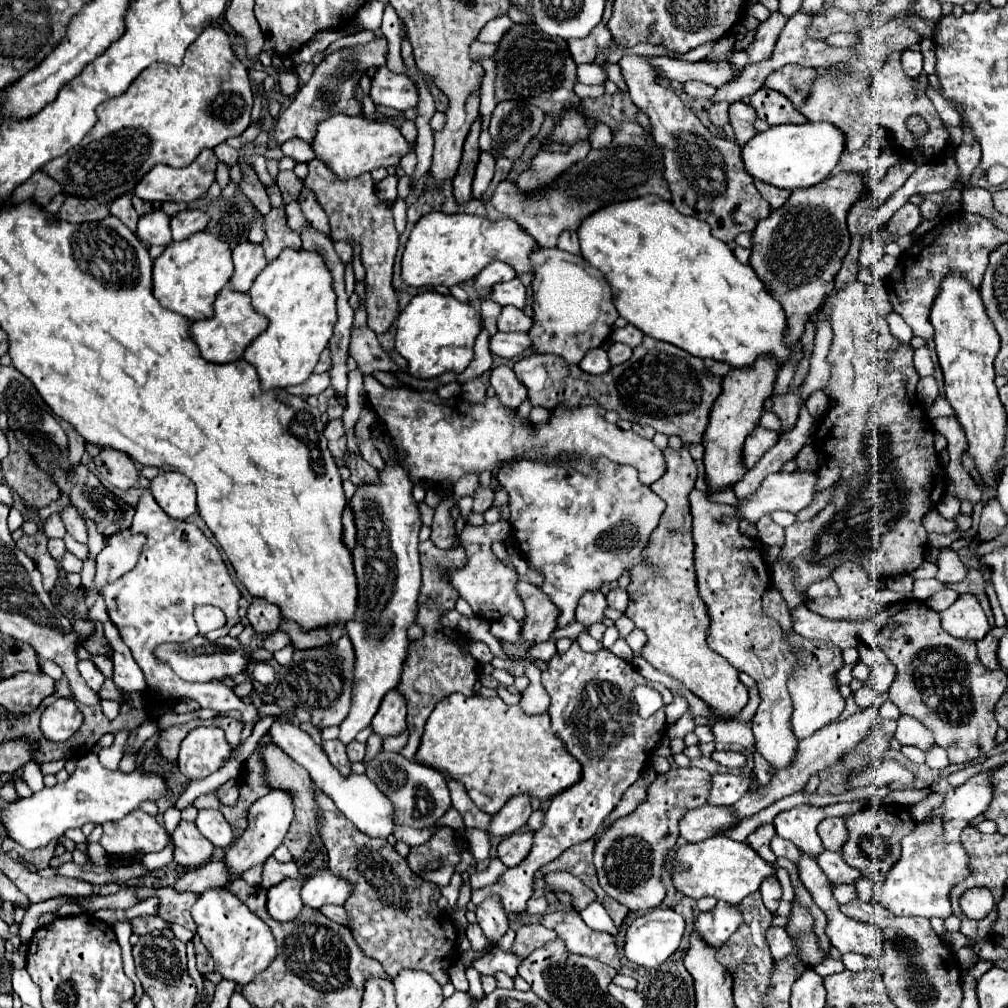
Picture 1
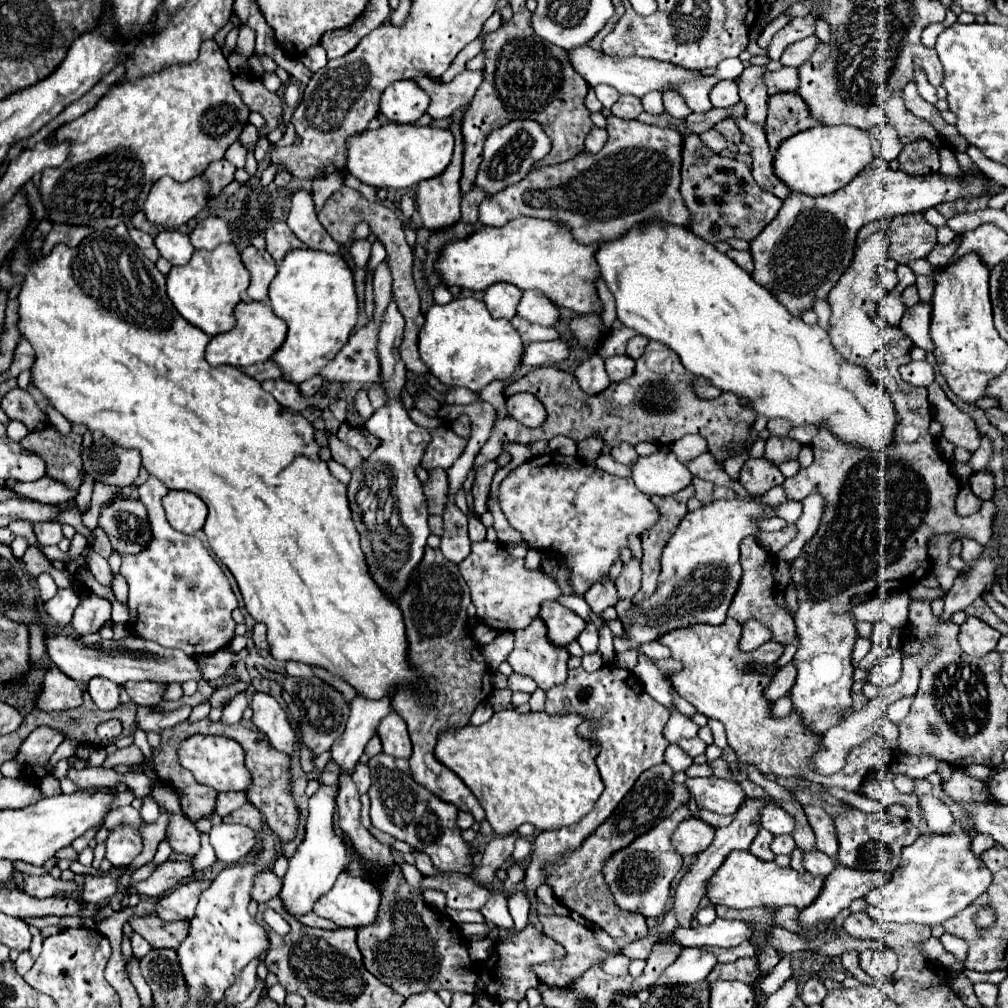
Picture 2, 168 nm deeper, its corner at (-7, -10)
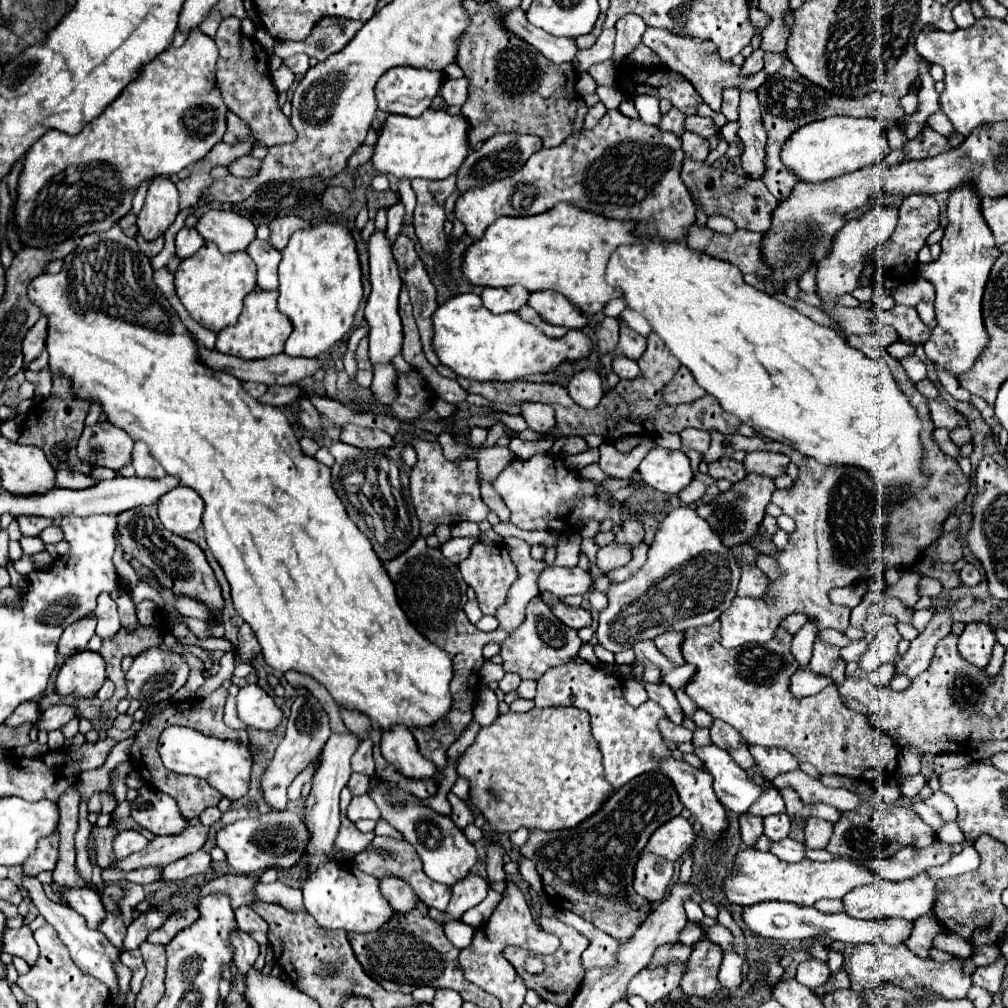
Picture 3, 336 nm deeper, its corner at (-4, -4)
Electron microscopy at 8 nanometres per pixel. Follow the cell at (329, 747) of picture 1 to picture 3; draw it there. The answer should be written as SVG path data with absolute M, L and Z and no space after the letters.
M383 878L381 880L381 894L391 904L391 908L401 914L413 910L413 906L417 906L417 902L419 902L417 896L413 894L413 888L399 878Z

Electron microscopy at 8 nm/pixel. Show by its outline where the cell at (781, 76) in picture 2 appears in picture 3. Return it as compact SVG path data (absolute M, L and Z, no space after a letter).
M647 28L643 42L659 56L659 62L663 66L683 74L689 82L693 82L695 90L701 94L701 98L715 112L719 112L719 108L721 108L721 92L725 88L737 88L741 82L747 80L747 78L739 78L739 70L741 70L739 66L735 66L733 62L725 62L725 60L717 58L713 42L709 42L709 40L677 36L669 30L661 30L661 28Z

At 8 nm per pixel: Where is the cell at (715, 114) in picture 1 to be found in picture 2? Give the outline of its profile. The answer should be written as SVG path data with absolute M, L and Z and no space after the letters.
M714 128L708 130L708 132L704 132L704 134L700 134L700 140L702 140L710 150L714 150L714 152L722 152L722 150L726 148L724 136L720 136L720 132L716 132Z

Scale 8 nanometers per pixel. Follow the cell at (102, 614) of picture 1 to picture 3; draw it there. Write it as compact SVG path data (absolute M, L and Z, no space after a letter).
M117 542L117 550L115 550L115 556L113 556L113 562L117 566L117 574L121 578L121 582L127 586L127 588L135 588L139 584L139 576L135 574L133 566L125 560L125 552L121 550L121 544Z

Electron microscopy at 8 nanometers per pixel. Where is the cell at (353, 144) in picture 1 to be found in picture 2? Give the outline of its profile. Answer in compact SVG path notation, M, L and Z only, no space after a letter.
M386 124L380 130L364 130L356 136L348 138L346 146L346 166L348 172L354 174L360 182L374 186L374 188L412 188L420 180L434 178L444 172L444 168L450 164L454 152L454 136L450 130L436 130L430 126L418 128L412 124Z

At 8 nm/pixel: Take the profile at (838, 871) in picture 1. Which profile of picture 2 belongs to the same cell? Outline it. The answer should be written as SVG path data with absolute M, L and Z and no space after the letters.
M812 850L812 852L804 854L804 868L814 876L824 876L826 878L832 872L832 868L836 868L836 864L838 864L838 860L830 858L830 856L824 856L824 852Z

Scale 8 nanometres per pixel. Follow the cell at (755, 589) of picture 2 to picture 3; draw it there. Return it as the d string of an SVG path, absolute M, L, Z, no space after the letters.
M745 566L745 572L741 574L737 596L759 598L765 592L765 584L767 584L767 578L765 578L765 574L759 568Z

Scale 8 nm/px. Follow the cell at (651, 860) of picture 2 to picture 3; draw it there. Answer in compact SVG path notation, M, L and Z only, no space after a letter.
M643 852L635 866L633 888L649 902L659 902L665 898L671 878L673 878L673 862Z

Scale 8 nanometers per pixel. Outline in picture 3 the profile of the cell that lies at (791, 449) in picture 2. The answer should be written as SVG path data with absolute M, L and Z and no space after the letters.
M749 452L745 454L741 464L749 474L777 478L787 472L789 458L785 454L773 454L773 452Z

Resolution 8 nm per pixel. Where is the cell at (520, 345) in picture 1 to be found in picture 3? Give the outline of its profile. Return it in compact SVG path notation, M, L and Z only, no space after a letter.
M457 294L451 300L447 300L443 306L439 306L433 314L433 348L441 360L441 364L449 366L457 376L469 378L469 380L523 380L531 374L547 374L557 370L557 366L563 361L578 361L589 358L593 350L593 340L585 336L581 330L569 330L561 338L549 338L541 330L537 330L533 324L521 320L515 312L507 314L491 314L481 298L477 294Z

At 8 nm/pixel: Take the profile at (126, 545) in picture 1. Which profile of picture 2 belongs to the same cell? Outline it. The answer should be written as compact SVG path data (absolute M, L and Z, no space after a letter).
M94 592L90 596L84 596L84 600L80 600L72 618L74 632L78 636L98 632L100 626L110 620L110 610L112 610L112 602L108 598L102 598Z

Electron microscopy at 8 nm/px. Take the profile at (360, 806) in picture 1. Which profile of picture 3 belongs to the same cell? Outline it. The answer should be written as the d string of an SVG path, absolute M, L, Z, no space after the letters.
M247 684L237 694L237 716L251 728L275 730L281 722L281 710L273 698L257 684Z

